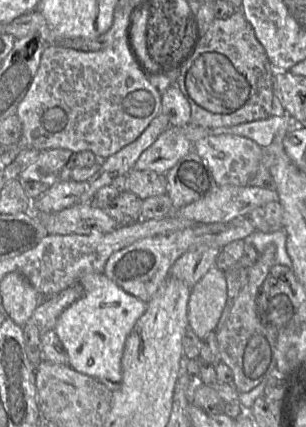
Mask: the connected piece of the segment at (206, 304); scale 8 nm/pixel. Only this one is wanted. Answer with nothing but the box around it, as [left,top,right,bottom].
[188,267,227,340]

